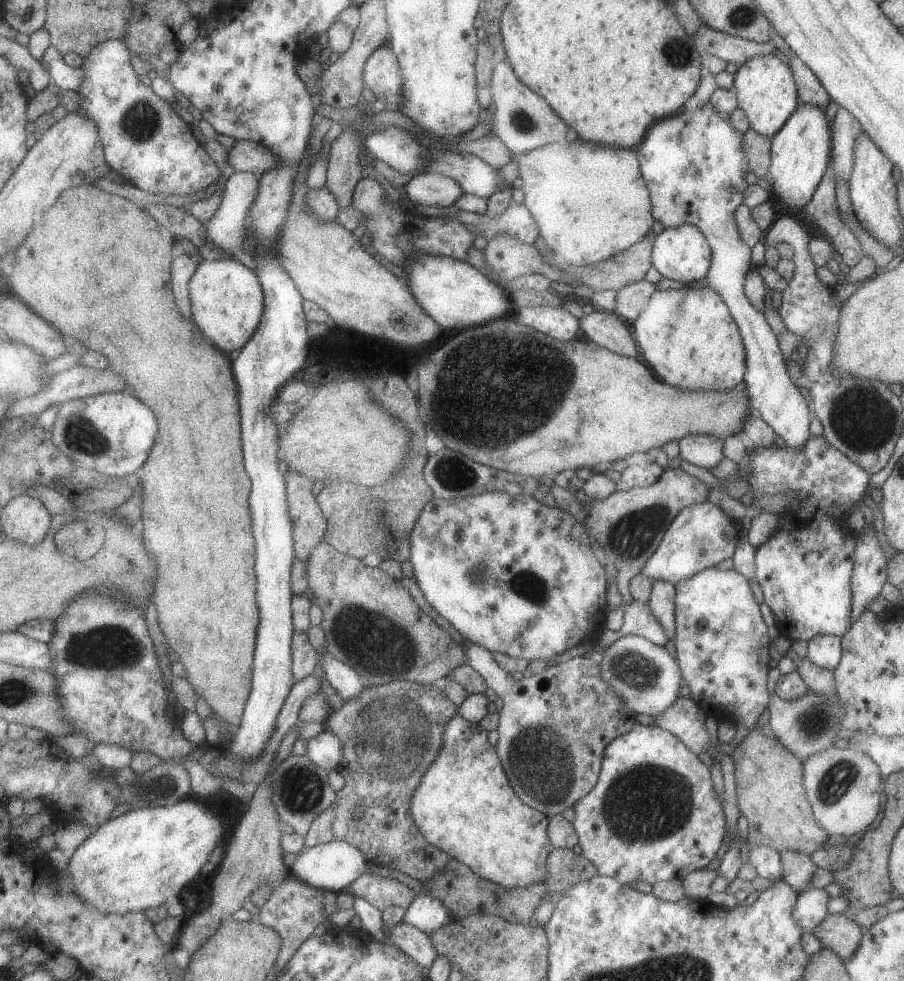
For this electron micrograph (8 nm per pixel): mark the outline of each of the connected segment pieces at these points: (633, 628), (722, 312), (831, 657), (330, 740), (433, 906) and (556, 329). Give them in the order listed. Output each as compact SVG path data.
M632 599L623 607L624 621L617 631L619 636L639 635L656 645L667 644L670 638L666 635L656 616L653 616L647 603Z
M707 285L653 291L645 308L629 326L645 365L668 385L688 391L728 391L744 380L746 356L736 322L721 296Z
M833 635L812 636L807 642L806 656L814 665L831 669L840 661L840 638Z
M326 728L316 737L305 740L306 755L325 770L339 769L342 761L343 745L341 739Z
M417 894L403 921L431 934L451 919L449 909L440 900L427 894Z
M516 307L516 319L560 341L576 339L582 330L580 317L562 307Z

